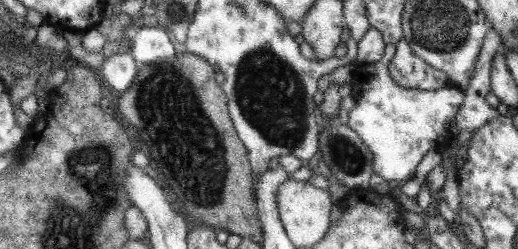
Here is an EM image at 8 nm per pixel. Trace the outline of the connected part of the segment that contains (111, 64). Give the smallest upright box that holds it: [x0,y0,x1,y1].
[98,54,139,92]

